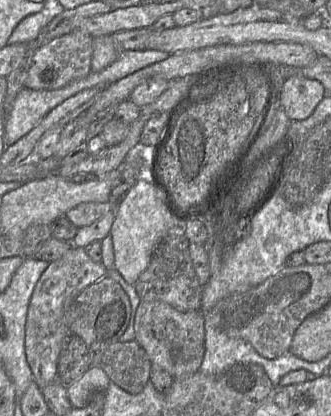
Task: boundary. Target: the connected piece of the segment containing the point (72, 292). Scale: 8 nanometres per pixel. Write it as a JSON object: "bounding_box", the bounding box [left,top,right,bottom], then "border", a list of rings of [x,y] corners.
{"bounding_box":[24,246,106,390],"border":[[[73,246],[60,259],[49,263],[39,278],[28,306],[24,348],[32,380],[40,390],[57,379],[57,363],[69,333],[66,311],[84,288],[104,278],[106,273],[104,265],[91,260],[85,248]]]}

